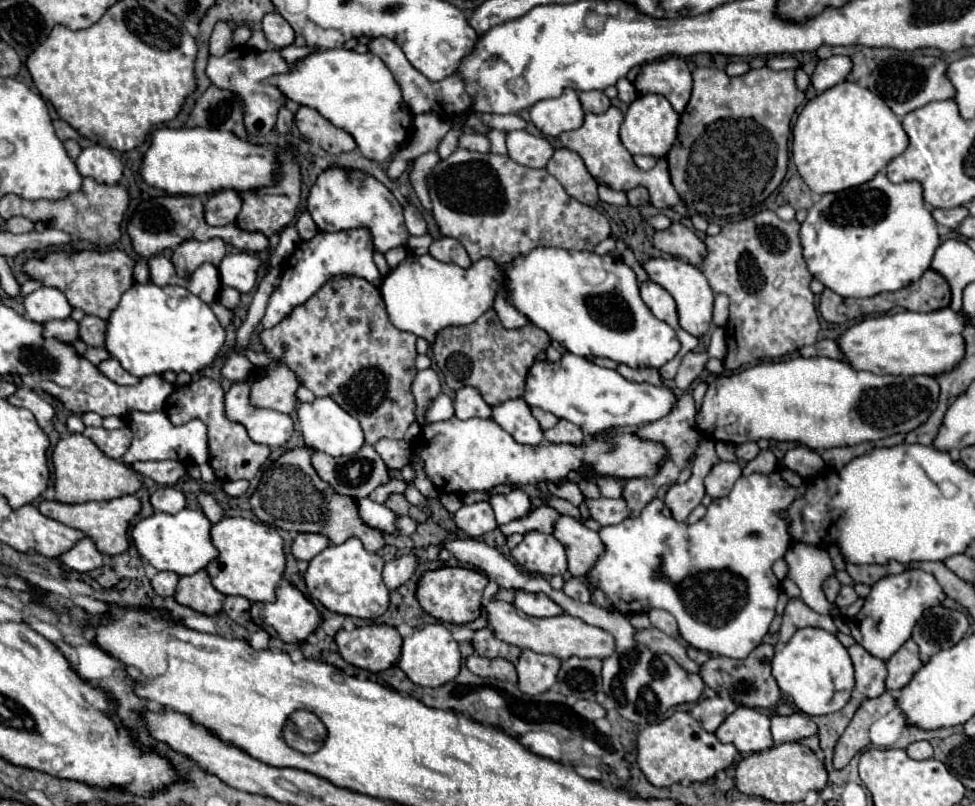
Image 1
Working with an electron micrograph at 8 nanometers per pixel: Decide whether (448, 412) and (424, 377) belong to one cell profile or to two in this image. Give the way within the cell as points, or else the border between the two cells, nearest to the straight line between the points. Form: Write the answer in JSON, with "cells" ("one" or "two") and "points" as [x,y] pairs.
{"cells":"two","points":[[425,423],[425,413],[428,404],[430,404],[430,402],[434,398],[436,398],[438,394],[441,393]]}

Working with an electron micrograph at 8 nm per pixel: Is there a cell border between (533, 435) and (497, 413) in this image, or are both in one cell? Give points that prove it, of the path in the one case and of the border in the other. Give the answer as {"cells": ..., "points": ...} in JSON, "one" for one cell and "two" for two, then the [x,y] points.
{"cells":"one","points":[[532,430],[523,413]]}

